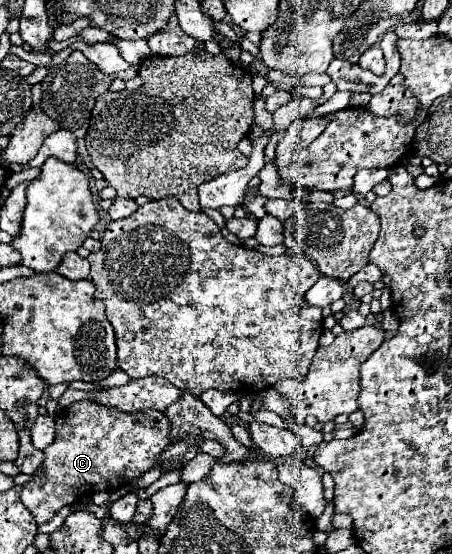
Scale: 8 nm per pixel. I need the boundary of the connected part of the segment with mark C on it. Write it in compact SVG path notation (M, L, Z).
M77 401L69 405L67 409L61 409L55 415L57 423L57 435L55 441L43 451L45 459L41 469L31 475L31 481L23 485L21 489L21 501L23 505L33 513L37 525L45 525L53 519L53 515L65 507L73 505L79 499L89 497L91 493L99 491L115 491L139 475L147 473L155 465L161 463L161 453L169 449L173 443L169 435L169 425L165 427L165 417L159 411L137 411L137 413L123 413L119 409L109 409L105 405L93 403L93 401Z

